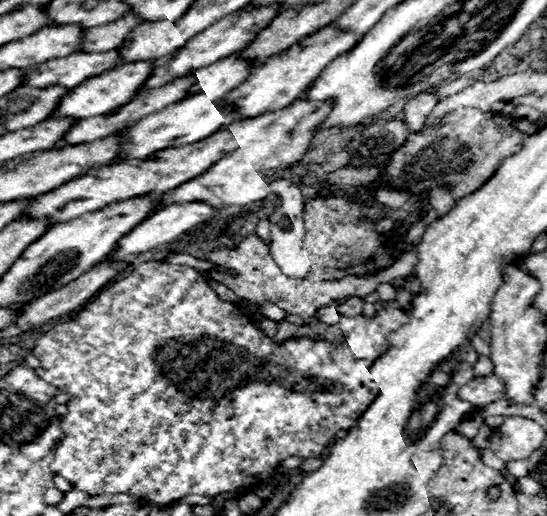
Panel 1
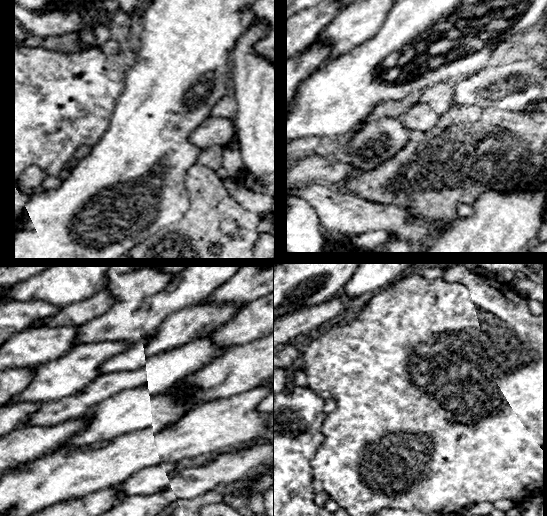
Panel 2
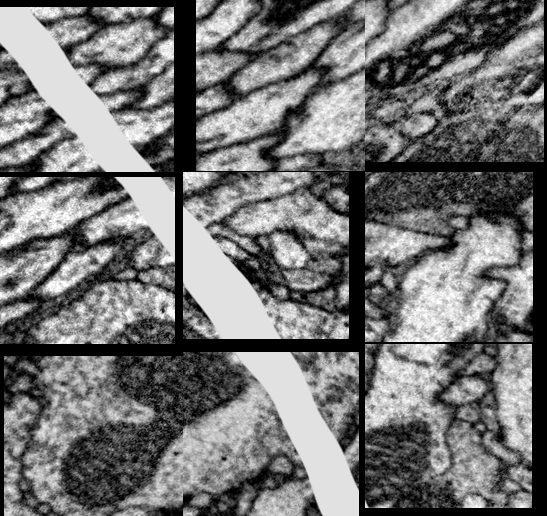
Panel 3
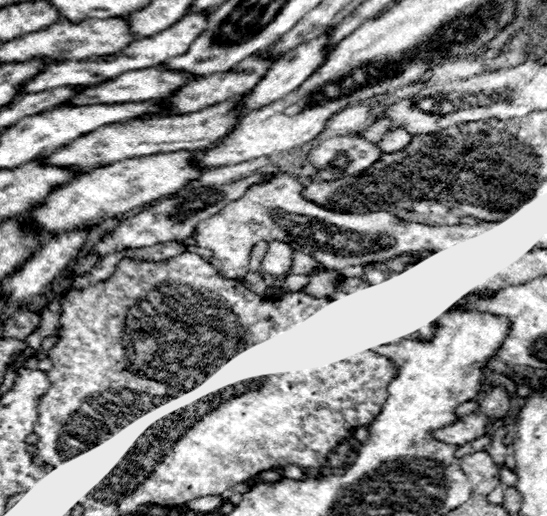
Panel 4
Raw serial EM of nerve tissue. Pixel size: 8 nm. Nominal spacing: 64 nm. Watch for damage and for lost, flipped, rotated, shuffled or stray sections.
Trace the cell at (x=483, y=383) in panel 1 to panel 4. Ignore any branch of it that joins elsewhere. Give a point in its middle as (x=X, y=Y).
(x=468, y=428)

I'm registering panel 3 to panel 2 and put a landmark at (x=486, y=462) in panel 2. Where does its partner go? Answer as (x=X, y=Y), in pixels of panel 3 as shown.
(x=199, y=455)

